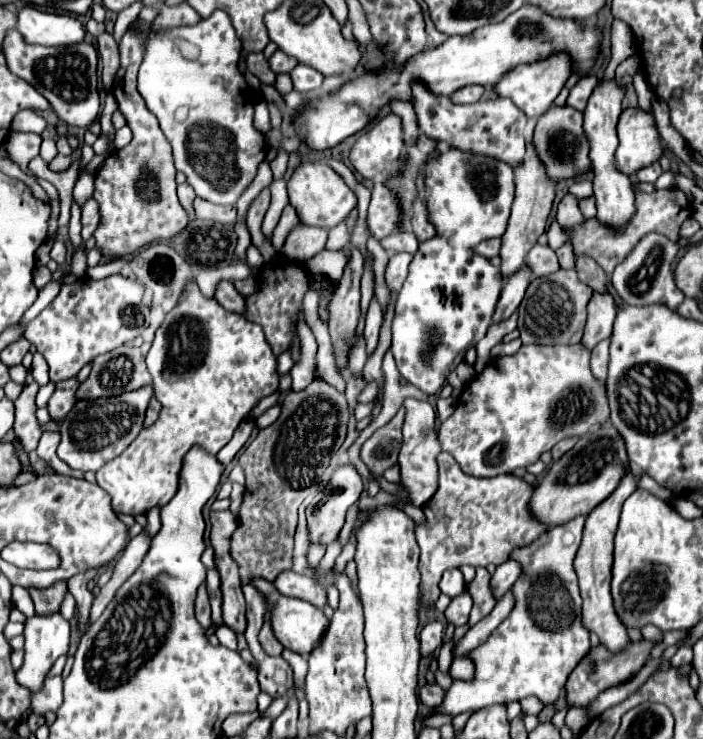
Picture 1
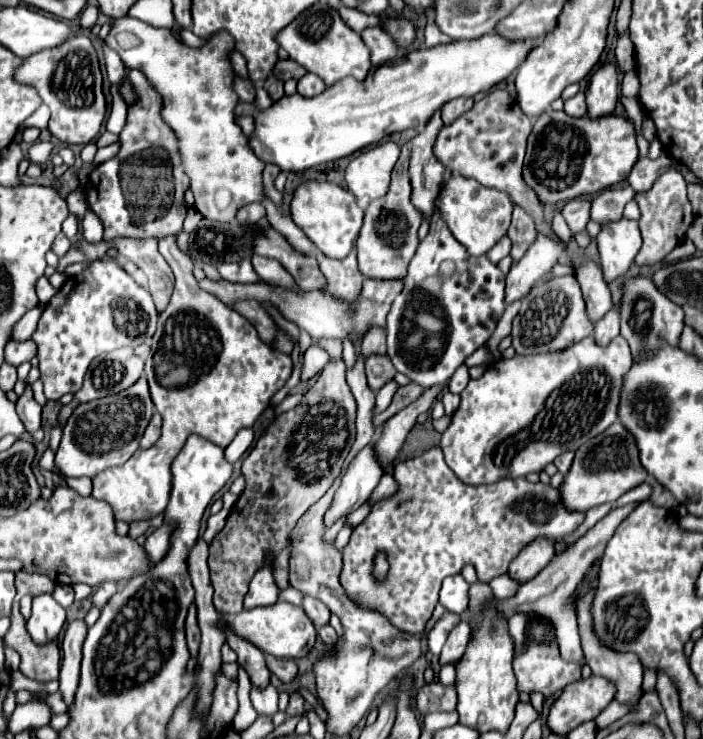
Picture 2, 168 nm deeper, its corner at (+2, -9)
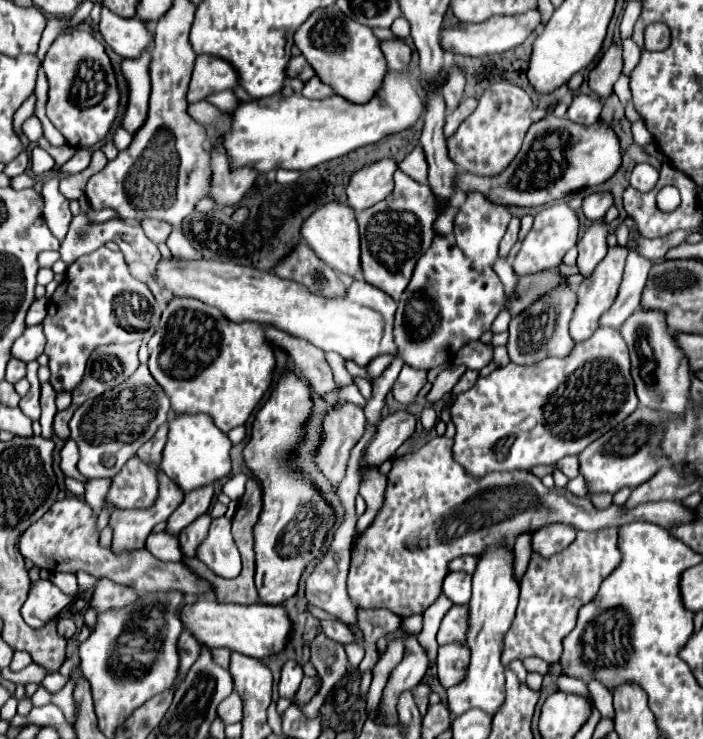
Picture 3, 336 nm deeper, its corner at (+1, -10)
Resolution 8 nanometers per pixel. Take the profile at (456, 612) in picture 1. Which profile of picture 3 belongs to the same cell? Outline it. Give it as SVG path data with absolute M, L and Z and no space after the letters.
M450 643L450 645L442 645L438 649L438 659L436 659L436 667L438 667L438 679L442 683L444 689L460 683L460 679L464 679L466 675L466 667L470 663L470 649L462 643Z

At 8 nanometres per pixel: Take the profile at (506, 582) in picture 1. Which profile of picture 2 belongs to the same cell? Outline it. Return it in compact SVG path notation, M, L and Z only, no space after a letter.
M537 538L535 542L531 542L531 546L525 546L509 566L511 578L521 584L531 580L535 574L539 574L539 570L543 570L543 566L547 566L547 562L551 562L551 558L555 556L555 546L559 542L561 540Z

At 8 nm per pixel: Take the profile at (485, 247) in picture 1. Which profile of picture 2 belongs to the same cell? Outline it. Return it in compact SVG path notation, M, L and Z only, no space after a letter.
M503 236L503 238L487 252L487 258L497 264L501 258L505 258L505 256L509 254L509 250L511 250L511 240L509 240L509 236Z

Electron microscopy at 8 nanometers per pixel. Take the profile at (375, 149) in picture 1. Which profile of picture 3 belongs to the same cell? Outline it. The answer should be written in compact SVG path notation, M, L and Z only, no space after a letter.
M388 157L356 171L346 187L348 205L352 205L354 211L360 211L386 199L394 189L392 175L396 169L398 163L392 157Z

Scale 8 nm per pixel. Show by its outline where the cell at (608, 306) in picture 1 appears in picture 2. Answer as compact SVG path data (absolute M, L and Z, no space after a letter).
M587 258L583 264L575 266L575 278L583 290L587 314L593 322L597 322L613 306L611 292L609 292L607 284L603 280L603 274L601 274L601 266L597 262L593 262L591 258Z

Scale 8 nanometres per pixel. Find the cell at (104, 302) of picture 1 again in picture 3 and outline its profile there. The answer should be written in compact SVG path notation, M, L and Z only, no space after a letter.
M100 247L94 253L76 259L68 267L64 281L50 297L48 315L42 321L46 335L44 353L50 359L50 385L54 391L74 391L80 385L86 361L96 347L142 341L146 333L152 337L158 327L160 313L162 311L154 295L146 283L128 271L120 251Z

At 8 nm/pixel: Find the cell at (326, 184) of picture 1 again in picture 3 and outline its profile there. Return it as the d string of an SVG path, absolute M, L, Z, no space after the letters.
M330 201L326 205L320 205L304 223L300 229L302 239L306 245L334 271L354 277L360 267L360 239L358 239L358 223L354 217L354 209L340 201Z

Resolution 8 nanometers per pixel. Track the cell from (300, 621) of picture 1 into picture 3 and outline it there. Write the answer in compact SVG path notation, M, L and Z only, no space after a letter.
M198 599L194 603L188 603L182 611L182 623L186 629L194 633L194 637L214 649L214 647L226 647L230 651L238 651L256 659L264 659L276 653L282 653L292 637L292 621L282 605L264 605L264 603L252 603L252 605L234 605L234 603L214 603L214 599Z

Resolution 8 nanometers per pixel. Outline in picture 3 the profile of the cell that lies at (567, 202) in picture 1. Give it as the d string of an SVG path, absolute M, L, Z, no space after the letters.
M592 193L592 195L584 197L584 201L582 201L582 213L592 223L600 221L610 207L612 207L612 195L610 193Z

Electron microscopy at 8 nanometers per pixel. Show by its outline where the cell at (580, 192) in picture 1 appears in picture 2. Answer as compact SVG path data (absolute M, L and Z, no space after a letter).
M617 188L617 190L605 190L593 198L591 206L591 220L599 222L601 226L619 222L623 218L623 206L631 202L635 192L627 188Z

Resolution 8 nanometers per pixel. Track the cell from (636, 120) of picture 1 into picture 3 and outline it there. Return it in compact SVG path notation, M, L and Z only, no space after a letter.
M546 115L544 119L532 123L524 137L524 145L508 171L496 179L484 179L478 175L458 173L456 187L462 191L480 191L488 199L500 205L518 207L540 207L564 199L586 187L596 187L608 181L622 165L622 149L616 131L604 123L578 125L568 117Z

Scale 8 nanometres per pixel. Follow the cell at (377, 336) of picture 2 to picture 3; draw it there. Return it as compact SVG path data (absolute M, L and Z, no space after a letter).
M380 355L380 357L372 359L372 363L366 367L368 377L378 377L378 375L380 375L388 365L390 365L392 359L394 359L394 355Z

